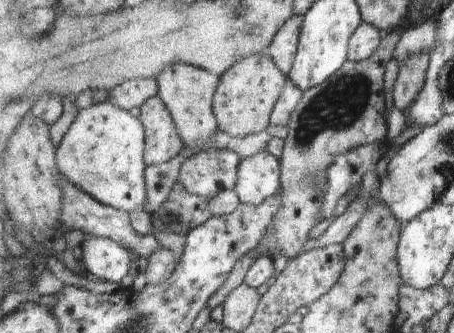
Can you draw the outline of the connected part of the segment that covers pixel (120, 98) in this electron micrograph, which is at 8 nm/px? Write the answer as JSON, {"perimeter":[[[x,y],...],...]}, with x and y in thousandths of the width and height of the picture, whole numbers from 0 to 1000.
{"perimeter":[[[300,237],[300,243],[282,243],[269,261],[256,261],[238,303],[269,327],[289,330],[295,321],[313,324],[330,291],[344,285],[348,285],[344,237]]]}

